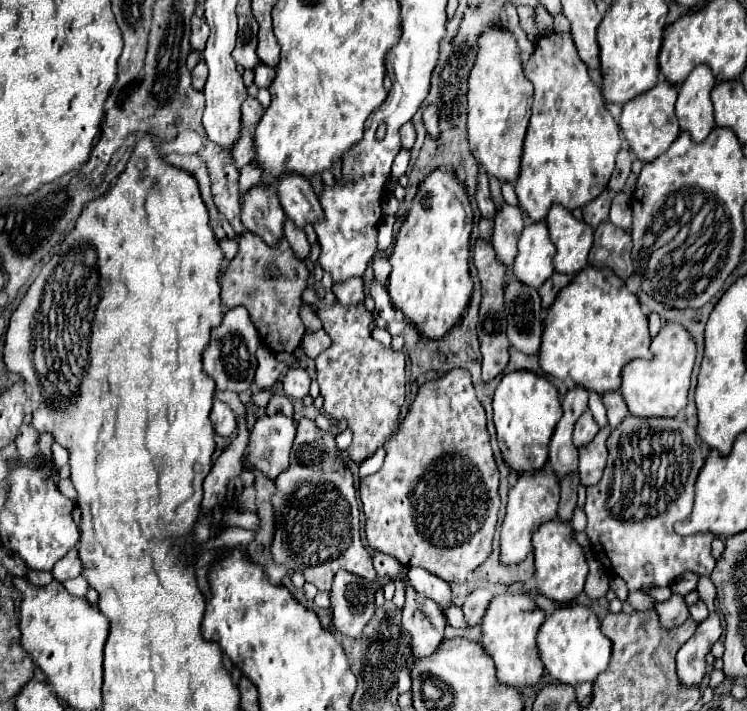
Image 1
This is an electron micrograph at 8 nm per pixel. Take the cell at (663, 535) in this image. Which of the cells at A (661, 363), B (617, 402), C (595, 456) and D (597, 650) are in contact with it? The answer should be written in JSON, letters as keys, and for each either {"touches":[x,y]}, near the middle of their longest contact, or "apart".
{"A":{"touches":[655,416]},"B":{"touches":[620,421]},"C":{"touches":[606,460]},"D":"apart"}

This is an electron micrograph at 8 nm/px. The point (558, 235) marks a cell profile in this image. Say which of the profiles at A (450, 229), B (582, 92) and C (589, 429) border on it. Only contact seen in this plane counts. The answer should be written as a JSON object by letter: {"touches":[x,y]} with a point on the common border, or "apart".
{"A":"apart","B":{"touches":[561,205]},"C":"apart"}

